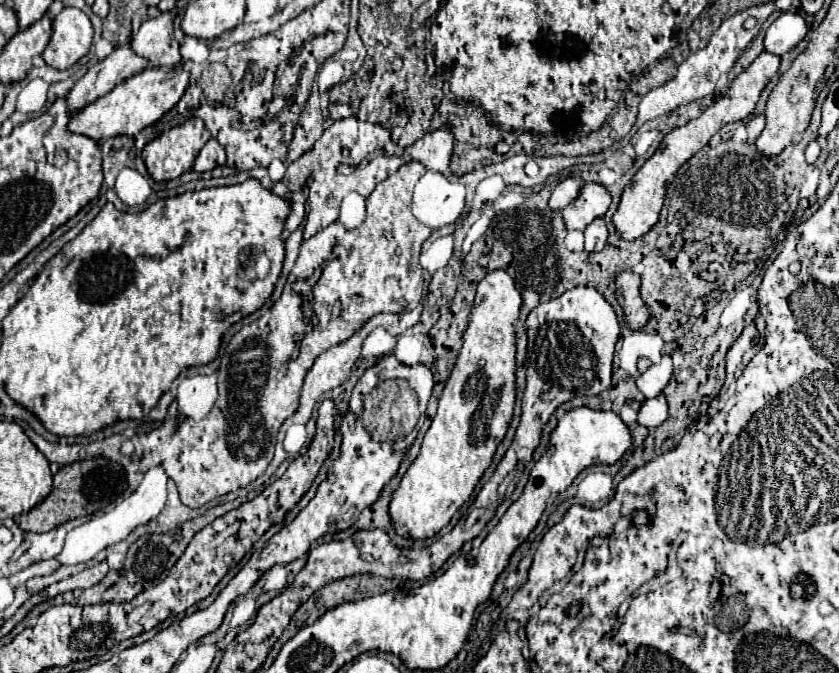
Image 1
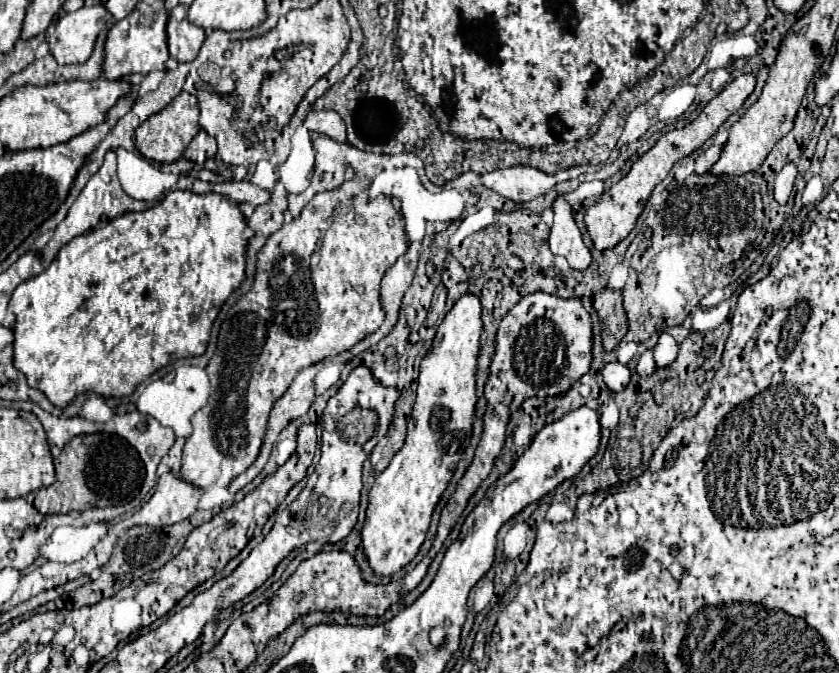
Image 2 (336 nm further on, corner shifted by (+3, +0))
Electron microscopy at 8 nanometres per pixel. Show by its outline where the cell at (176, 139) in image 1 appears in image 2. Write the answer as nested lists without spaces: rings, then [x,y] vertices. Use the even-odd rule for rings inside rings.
[[[186,91],[178,93],[172,103],[168,107],[164,107],[162,111],[150,115],[138,129],[136,129],[136,149],[152,161],[158,163],[172,163],[178,161],[184,153],[184,149],[188,147],[188,143],[194,139],[194,135],[200,131],[198,125],[198,99]]]

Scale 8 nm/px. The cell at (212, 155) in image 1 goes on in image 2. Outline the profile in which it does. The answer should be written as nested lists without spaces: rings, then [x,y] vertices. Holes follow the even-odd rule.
[[[200,129],[198,135],[186,147],[184,159],[190,159],[190,161],[202,165],[206,159],[212,159],[212,157],[216,157],[216,139],[210,137],[204,129]]]

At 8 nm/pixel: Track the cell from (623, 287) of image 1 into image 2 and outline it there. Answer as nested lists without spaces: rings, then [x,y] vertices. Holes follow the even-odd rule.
[[[602,289],[594,295],[594,309],[602,321],[604,351],[612,351],[628,331],[626,313],[622,307],[622,291]]]

